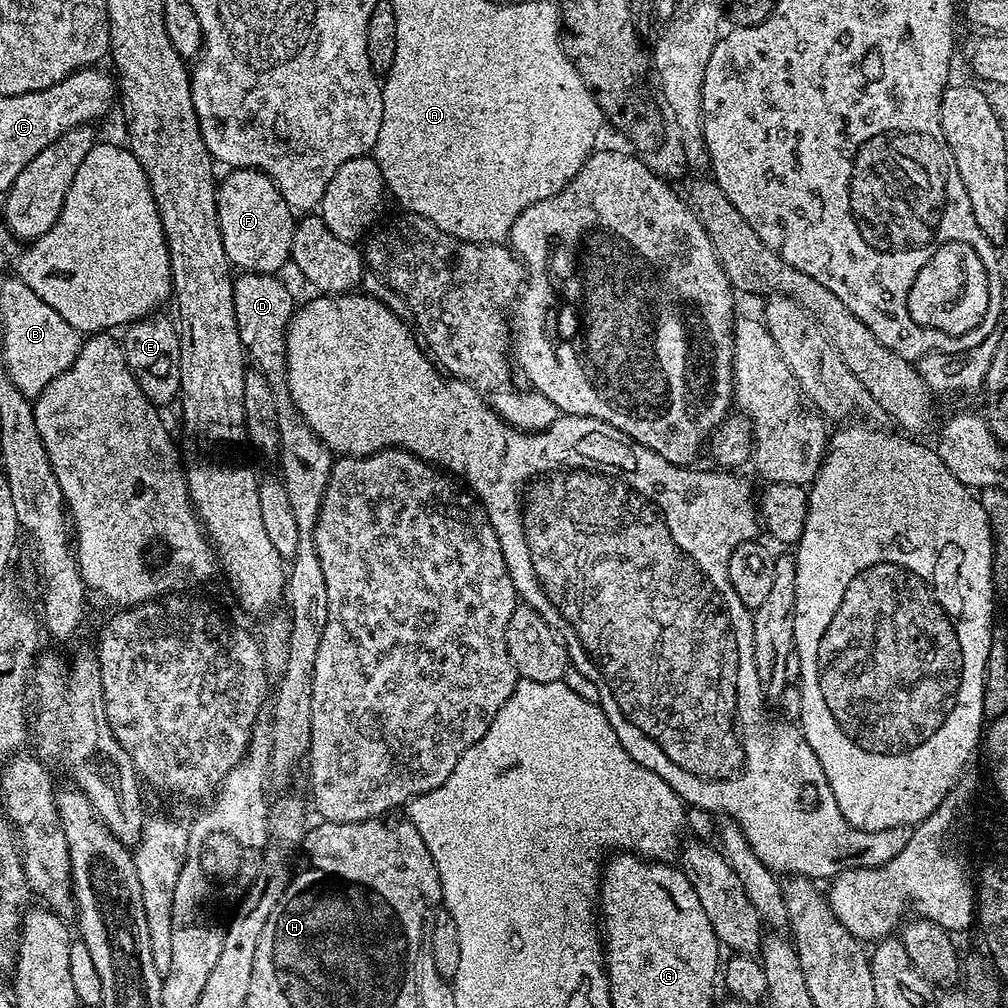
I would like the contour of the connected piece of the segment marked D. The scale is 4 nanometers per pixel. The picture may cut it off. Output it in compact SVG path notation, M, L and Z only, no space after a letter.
M244 272L233 279L232 293L234 294L235 318L238 322L239 340L242 342L245 353L251 363L259 369L263 377L270 383L273 391L275 406L278 408L278 428L280 438L280 451L278 461L282 466L281 477L284 488L289 495L290 508L294 512L294 520L298 525L298 549L295 550L295 558L290 561L290 569L285 581L285 603L288 604L288 616L292 619L292 625L286 631L286 651L284 652L284 667L279 673L280 689L275 689L276 706L273 708L273 716L270 717L272 726L272 753L268 763L271 775L284 780L296 768L296 763L301 763L302 758L307 757L310 746L310 734L312 733L312 679L314 678L314 658L318 654L318 642L322 642L322 630L325 629L326 614L328 613L326 580L323 577L322 566L319 565L317 550L314 549L313 530L317 524L317 514L320 513L321 498L324 496L328 485L329 472L332 469L333 453L310 430L309 426L301 418L290 398L288 382L288 359L285 356L285 333L292 313L296 309L296 301L287 286L275 273L266 274L258 272Z

